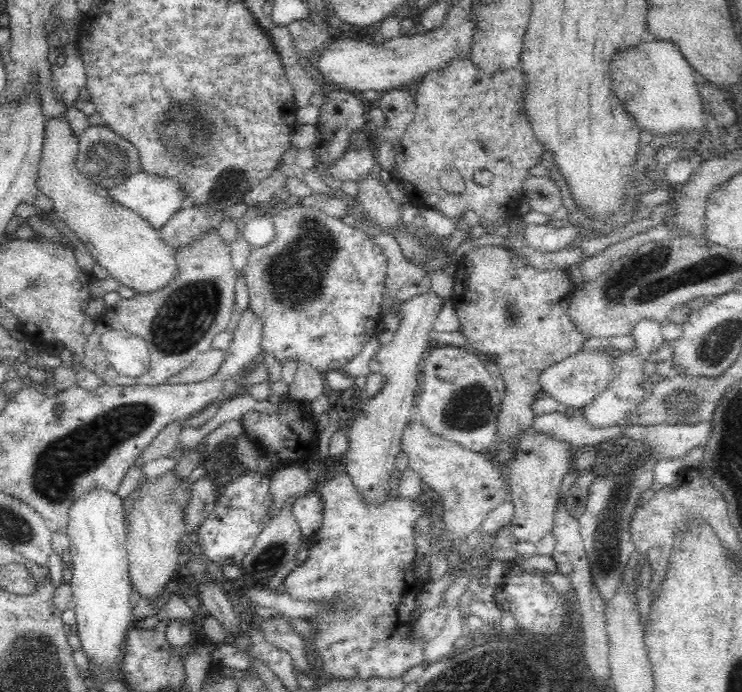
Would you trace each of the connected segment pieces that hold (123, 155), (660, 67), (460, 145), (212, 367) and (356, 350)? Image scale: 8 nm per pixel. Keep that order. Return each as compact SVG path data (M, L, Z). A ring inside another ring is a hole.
M93 125L77 136L77 169L92 182L111 189L141 170L137 148L106 125Z
M654 39L616 52L611 60L611 77L613 93L640 129L654 136L671 136L676 132L680 136L684 132L697 134L704 129L694 70L672 42Z
M456 55L449 62L449 65L446 65L441 69L429 70L412 88L415 95L415 103L417 108L416 114L414 115L412 122L408 124L404 134L402 134L399 147L394 146L394 152L399 152L399 154L398 158L396 159L396 163L392 168L390 168L392 183L401 183L402 187L404 187L404 191L406 191L406 194L408 195L409 202L413 205L436 208L442 212L444 216L450 218L457 218L457 216L462 214L465 210L472 210L476 212L476 214L479 214L481 217L484 217L487 225L496 226L496 224L498 224L497 220L499 218L510 218L517 214L517 209L523 201L523 182L530 176L528 174L528 170L540 164L540 156L542 156L545 151L544 145L540 144L540 141L533 134L532 127L530 126L526 115L523 113L523 90L525 84L526 77L523 73L523 69L521 68L521 63L518 63L516 66L514 66L514 68L510 68L510 70L494 70L494 74L488 74L487 72L480 70L471 61L471 57L468 55ZM448 164L450 164L450 166L454 166L454 168L460 173L460 176L464 179L465 189L464 192L461 192L463 196L461 194L449 196L446 196L446 194L434 194L434 186L439 182L438 174L439 172L442 172L442 170L444 170ZM480 169L486 169L492 172L493 180L491 183L487 185L478 185L477 183L474 183L472 176L474 176L474 173Z
M210 349L196 357L195 362L188 366L186 370L182 370L180 374L172 376L168 381L168 385L188 385L196 382L203 382L216 375L220 366L224 364L227 350Z
M290 202L271 219L275 228L274 239L265 246L253 247L244 269L250 309L263 324L258 359L262 362L264 354L274 354L280 363L293 358L310 364L310 369L331 378L330 364L334 360L351 361L358 356L382 318L387 257L361 229L347 225L341 218L328 216L318 208Z

